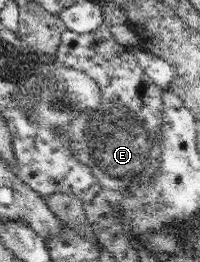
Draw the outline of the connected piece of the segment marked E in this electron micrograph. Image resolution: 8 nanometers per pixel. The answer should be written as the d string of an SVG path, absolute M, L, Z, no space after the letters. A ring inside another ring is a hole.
M101 23L95 30L79 34L65 29L61 35L56 53L51 61L61 66L70 66L75 70L82 70L100 90L100 103L95 111L87 109L77 118L69 121L58 132L64 144L68 144L72 155L91 167L91 174L102 190L113 190L119 196L128 196L127 190L133 186L143 186L153 180L155 172L159 170L161 158L161 124L163 124L163 91L145 74L143 68L133 53L133 45L125 46L115 40L110 31L110 24Z

